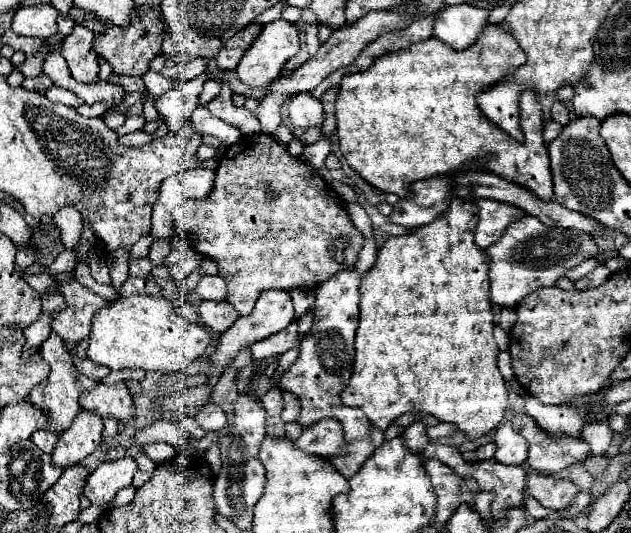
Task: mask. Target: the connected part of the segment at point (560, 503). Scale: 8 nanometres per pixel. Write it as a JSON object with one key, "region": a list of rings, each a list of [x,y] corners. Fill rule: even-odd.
{"region":[[[538,472],[528,474],[526,488],[544,508],[552,508],[552,510],[568,508],[578,494],[578,486],[572,480],[560,480]]]}

